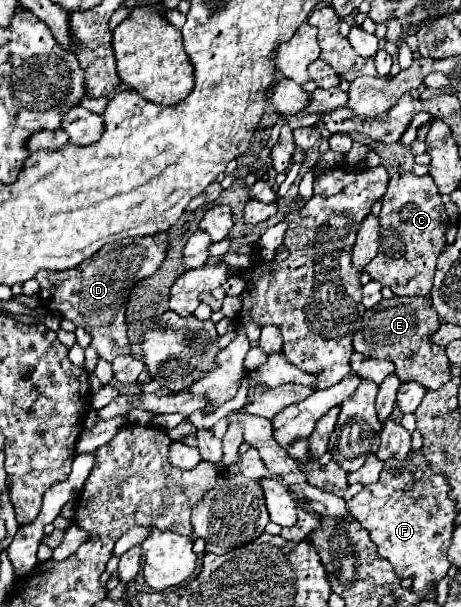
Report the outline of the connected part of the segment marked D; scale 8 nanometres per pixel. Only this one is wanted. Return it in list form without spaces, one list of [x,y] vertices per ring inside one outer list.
[[[168,233],[140,239],[122,239],[120,243],[102,247],[100,255],[94,255],[88,259],[88,263],[74,267],[74,271],[38,271],[38,299],[56,315],[70,319],[76,327],[88,329],[92,333],[92,347],[100,359],[114,361],[116,357],[130,353],[126,327],[126,303],[130,289],[160,269],[160,263],[166,259],[166,251]]]

